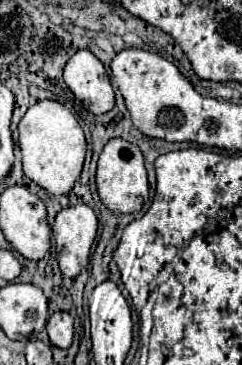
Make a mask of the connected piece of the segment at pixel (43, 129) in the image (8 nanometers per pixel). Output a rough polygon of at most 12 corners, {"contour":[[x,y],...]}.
{"contour":[[39,100],[19,122],[23,172],[57,198],[87,140],[69,108]]}

